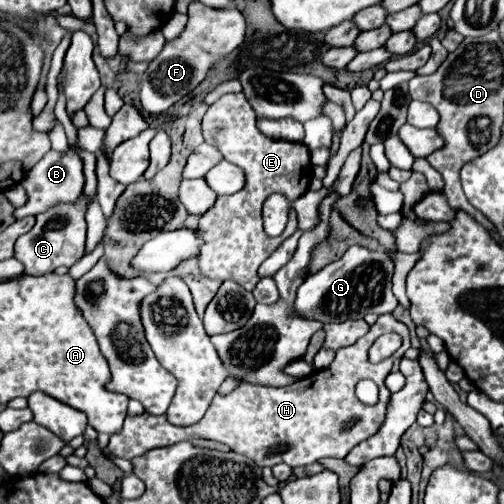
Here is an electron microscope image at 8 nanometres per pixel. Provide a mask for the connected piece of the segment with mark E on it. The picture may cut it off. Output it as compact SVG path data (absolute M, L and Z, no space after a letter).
M244 93L222 95L214 105L210 105L202 119L202 135L206 143L218 147L226 161L242 167L246 185L234 195L218 197L214 207L200 217L200 227L196 231L198 239L202 239L198 251L198 267L208 279L232 279L246 291L252 291L260 279L258 267L262 265L262 261L268 259L268 255L298 227L296 211L290 209L284 233L280 237L268 237L262 227L262 205L272 193L302 195L304 191L308 191L312 179L310 151L304 143L278 141L260 133L260 129L256 127L254 109L250 107Z

